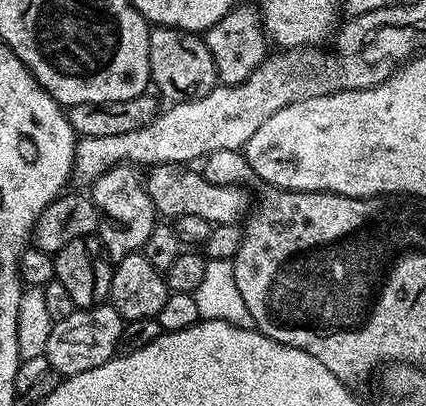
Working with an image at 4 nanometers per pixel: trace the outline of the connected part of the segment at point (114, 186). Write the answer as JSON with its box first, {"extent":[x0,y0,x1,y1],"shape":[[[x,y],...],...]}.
{"extent":[90,164,158,260],"shape":[[[132,164],[115,166],[98,176],[95,182],[91,183],[90,190],[91,202],[104,217],[98,227],[98,238],[104,241],[112,260],[143,251],[152,230],[158,225],[158,211],[150,200],[148,187],[142,181],[141,171]]]}

